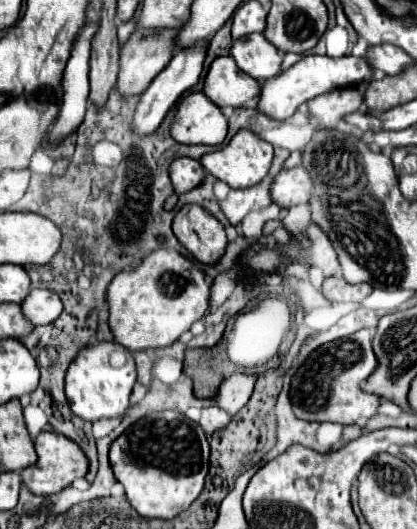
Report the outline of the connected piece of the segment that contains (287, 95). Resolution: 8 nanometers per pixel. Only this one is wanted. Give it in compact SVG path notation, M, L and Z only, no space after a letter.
M310 55L310 57L302 57L298 63L294 63L290 69L282 71L280 75L276 75L274 79L266 79L262 83L262 95L258 99L256 111L270 117L270 119L288 119L296 113L296 109L302 103L308 103L310 99L330 93L338 87L350 87L350 85L360 85L364 81L372 81L372 67L366 63L364 57L340 57L340 59L332 59L332 57L320 57L320 55Z

